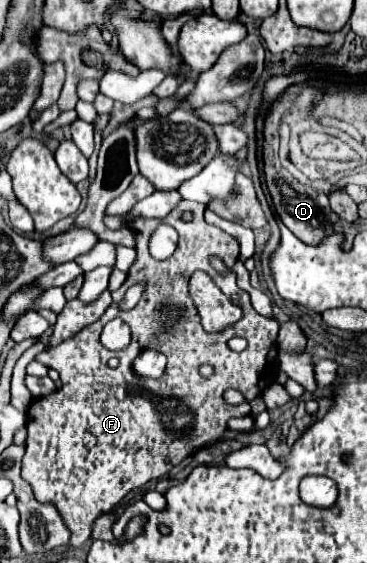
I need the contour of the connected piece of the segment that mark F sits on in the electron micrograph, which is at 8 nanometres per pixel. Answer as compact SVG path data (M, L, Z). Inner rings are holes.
M180 201L162 221L172 225L180 235L174 255L156 261L148 251L150 235L160 223L158 219L136 219L128 223L136 233L138 257L124 285L112 291L114 303L96 323L86 325L78 335L36 355L36 361L60 373L64 385L30 405L22 477L30 483L40 503L52 503L62 513L70 529L72 547L82 547L90 539L96 517L108 513L132 489L166 475L194 451L216 443L228 429L232 417L250 415L250 401L276 377L278 321L258 315L248 301L248 293L238 289L236 273L232 271L238 259L238 241L222 229L208 225L204 221L204 205L194 201ZM186 209L192 211L192 221L182 221L180 215ZM210 255L218 255L228 271L216 271L210 265ZM140 281L148 283L146 293L132 311L122 313L118 301L122 301L128 287ZM238 305L246 309L244 317ZM114 317L128 323L132 331L132 341L122 351L110 351L100 343L102 327ZM220 329L222 333L208 333ZM232 337L244 337L248 347L242 353L234 353L228 347L228 339ZM146 347L158 349L168 357L166 373L156 381L138 379L132 371L134 357ZM110 357L120 359L118 369L108 367ZM202 363L214 367L212 377L198 375L198 365ZM230 387L238 389L246 401L228 405L222 395Z

